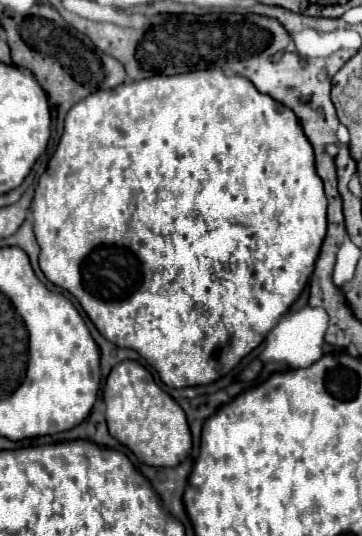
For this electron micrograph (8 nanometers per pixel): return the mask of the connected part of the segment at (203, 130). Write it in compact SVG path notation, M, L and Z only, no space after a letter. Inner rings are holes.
M221 70L187 72L185 76L151 76L139 82L125 82L105 92L95 92L77 102L67 112L61 142L49 160L47 172L39 178L31 212L35 238L41 246L39 268L47 280L71 292L95 328L109 342L137 350L171 388L215 382L231 372L243 356L263 342L269 328L277 324L279 316L289 310L305 288L327 230L327 200L323 184L315 172L313 148L295 114L271 96L257 92L247 78L225 76ZM249 192L253 192L253 200L261 204L261 228L265 228L265 232L261 232L261 260L257 260L257 268L253 268L253 280L249 280Z

